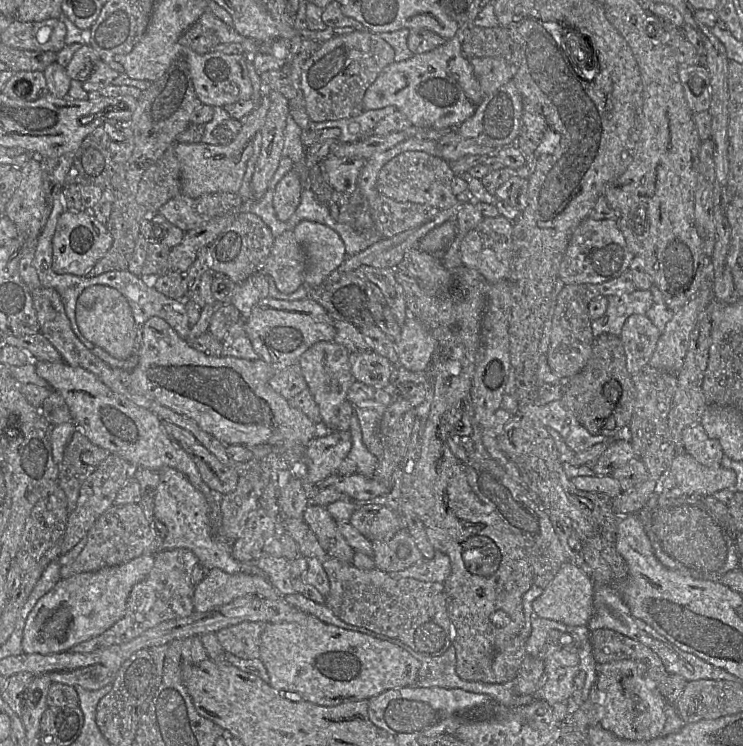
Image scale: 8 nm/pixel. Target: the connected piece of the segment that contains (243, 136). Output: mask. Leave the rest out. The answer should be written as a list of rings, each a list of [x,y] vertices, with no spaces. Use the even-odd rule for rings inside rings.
[[[262,83],[260,100],[254,110],[243,119],[239,134],[229,144],[211,145],[203,142],[174,144],[174,151],[181,168],[181,189],[183,194],[191,198],[198,198],[215,192],[239,192],[246,172],[247,162],[253,154],[255,135],[262,129],[269,111],[269,92],[268,85]]]

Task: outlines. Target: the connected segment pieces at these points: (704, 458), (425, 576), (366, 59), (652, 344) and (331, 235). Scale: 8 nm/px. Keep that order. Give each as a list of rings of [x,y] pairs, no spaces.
[[[701,423],[686,427],[682,432],[684,451],[707,467],[719,467],[724,456],[721,444],[710,438]]]
[[[436,551],[430,560],[422,559],[407,569],[388,574],[392,579],[415,579],[443,584],[451,574],[451,563],[447,555]]]
[[[354,30],[321,43],[305,62],[301,75],[300,87],[310,120],[324,122],[361,114],[367,88],[394,61],[394,56],[393,47],[368,30]]]
[[[633,314],[624,323],[620,338],[626,355],[626,367],[633,376],[649,364],[661,332],[646,314]]]
[[[303,220],[293,232],[306,254],[305,284],[309,288],[320,286],[348,257],[339,234],[324,224]]]

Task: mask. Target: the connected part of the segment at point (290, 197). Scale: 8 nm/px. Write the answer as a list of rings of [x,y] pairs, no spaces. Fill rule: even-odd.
[[[292,169],[276,185],[273,205],[277,217],[289,221],[301,202],[303,186],[298,173]]]

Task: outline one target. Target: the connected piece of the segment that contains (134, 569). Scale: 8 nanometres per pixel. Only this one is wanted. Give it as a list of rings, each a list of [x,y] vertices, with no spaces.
[[[144,554],[122,565],[60,579],[51,591],[39,599],[26,620],[23,654],[68,652],[104,633],[124,616],[131,589],[146,578],[154,562],[155,555]]]

